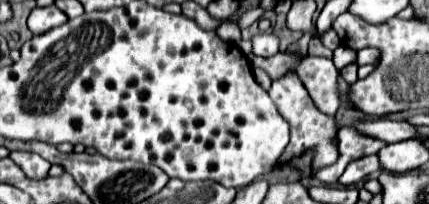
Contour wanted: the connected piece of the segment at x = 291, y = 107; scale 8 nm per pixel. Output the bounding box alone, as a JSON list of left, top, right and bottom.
[268,74,338,176]

